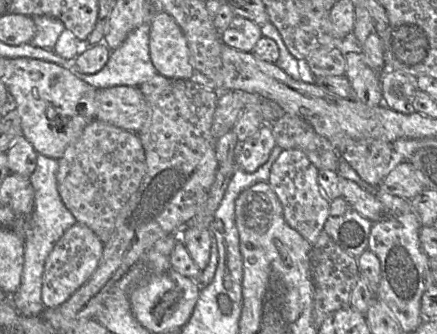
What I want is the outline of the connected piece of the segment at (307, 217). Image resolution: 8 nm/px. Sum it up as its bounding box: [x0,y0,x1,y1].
[268,149,330,245]

